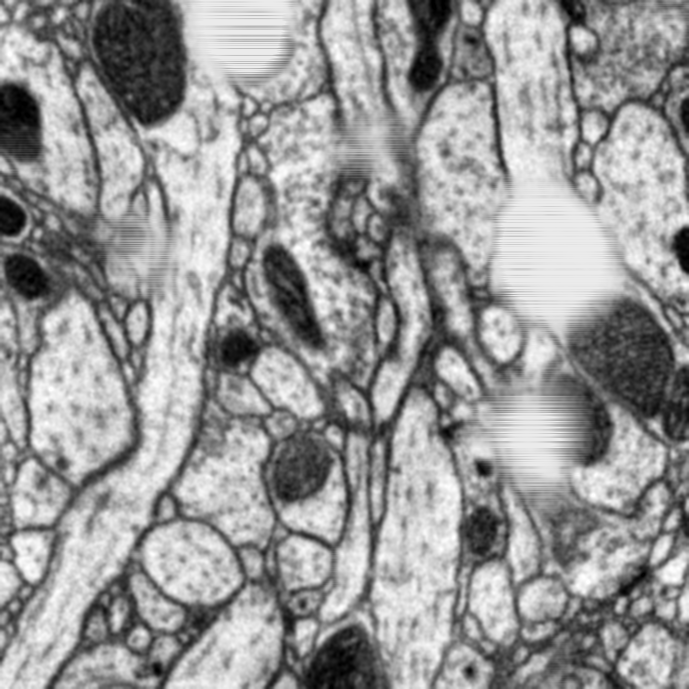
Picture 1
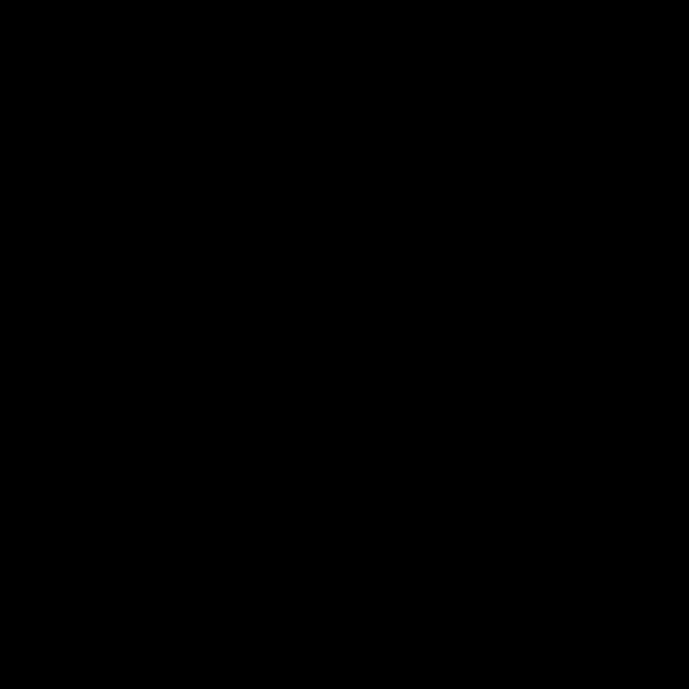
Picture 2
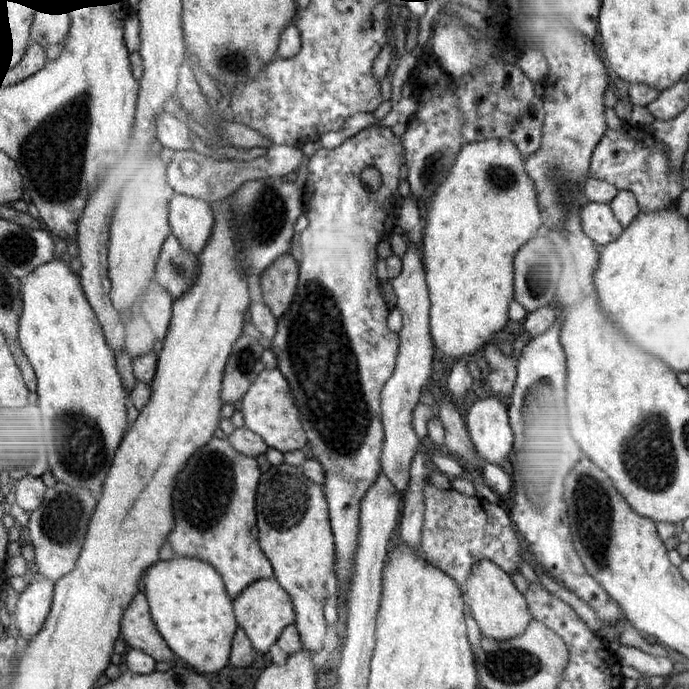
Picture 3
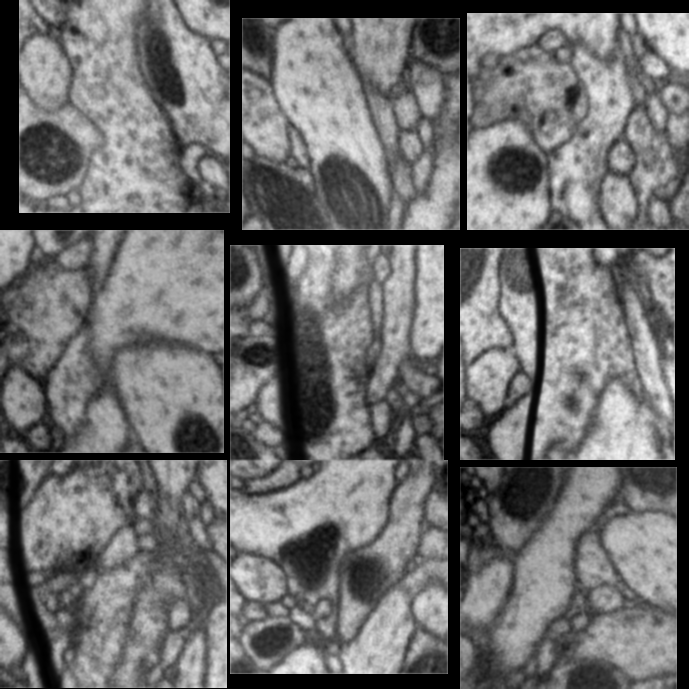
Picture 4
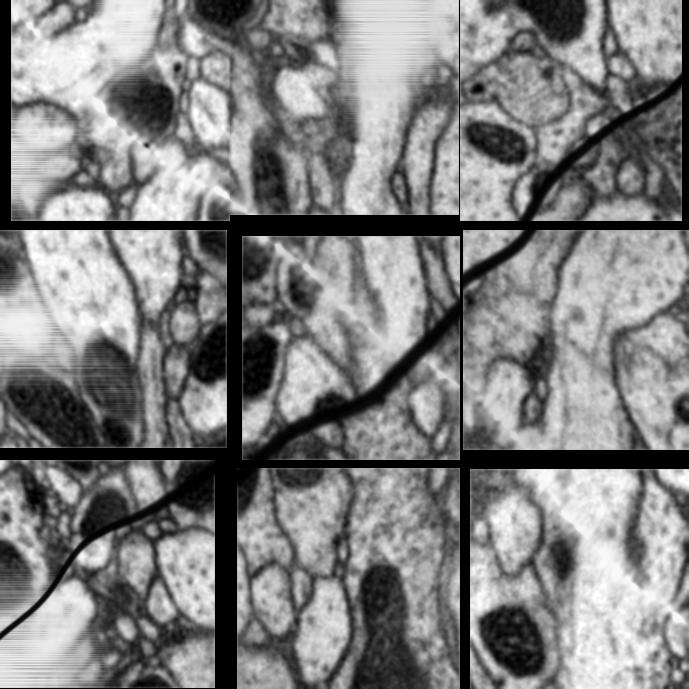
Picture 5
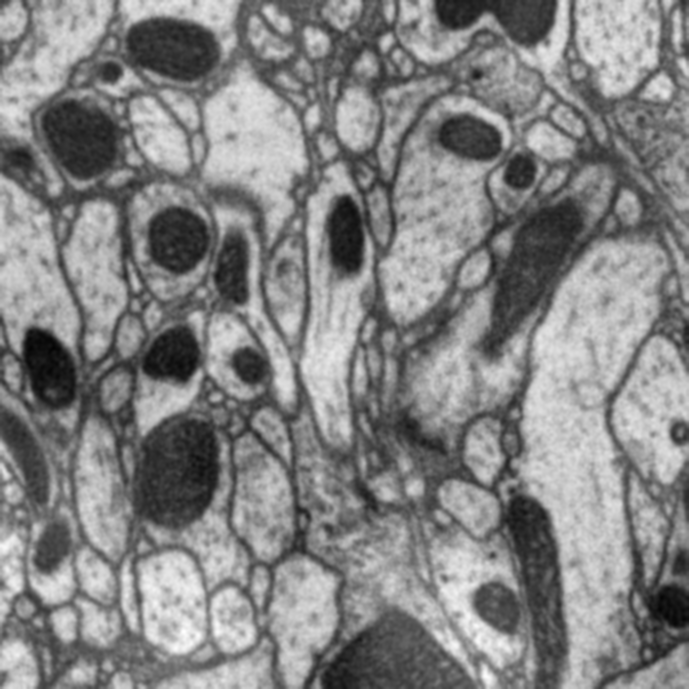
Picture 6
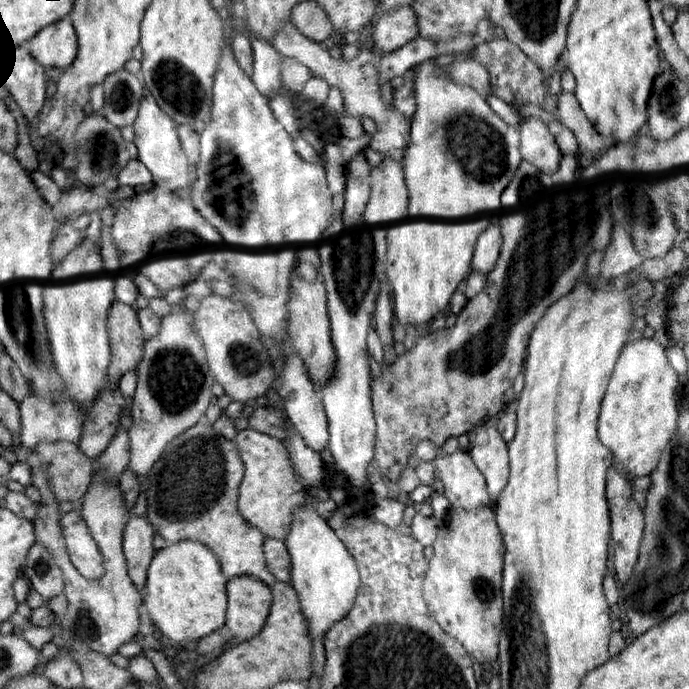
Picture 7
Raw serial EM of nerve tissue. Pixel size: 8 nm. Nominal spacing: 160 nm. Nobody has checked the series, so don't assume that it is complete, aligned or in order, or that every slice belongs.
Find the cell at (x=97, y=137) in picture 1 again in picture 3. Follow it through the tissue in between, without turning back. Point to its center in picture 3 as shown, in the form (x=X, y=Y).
(x=140, y=227)

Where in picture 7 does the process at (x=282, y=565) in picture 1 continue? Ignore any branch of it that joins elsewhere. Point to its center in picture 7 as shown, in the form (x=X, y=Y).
(x=249, y=602)

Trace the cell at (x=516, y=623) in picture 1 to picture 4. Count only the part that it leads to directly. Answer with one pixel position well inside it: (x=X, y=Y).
(x=45, y=72)

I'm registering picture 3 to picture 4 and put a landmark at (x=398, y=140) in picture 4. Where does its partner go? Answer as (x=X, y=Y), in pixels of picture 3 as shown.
(x=135, y=375)

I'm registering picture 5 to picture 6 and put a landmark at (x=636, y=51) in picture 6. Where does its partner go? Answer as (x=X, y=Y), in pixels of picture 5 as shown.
(x=677, y=60)

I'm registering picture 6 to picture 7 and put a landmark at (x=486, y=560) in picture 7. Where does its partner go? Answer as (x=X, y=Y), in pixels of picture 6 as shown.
(x=498, y=570)

